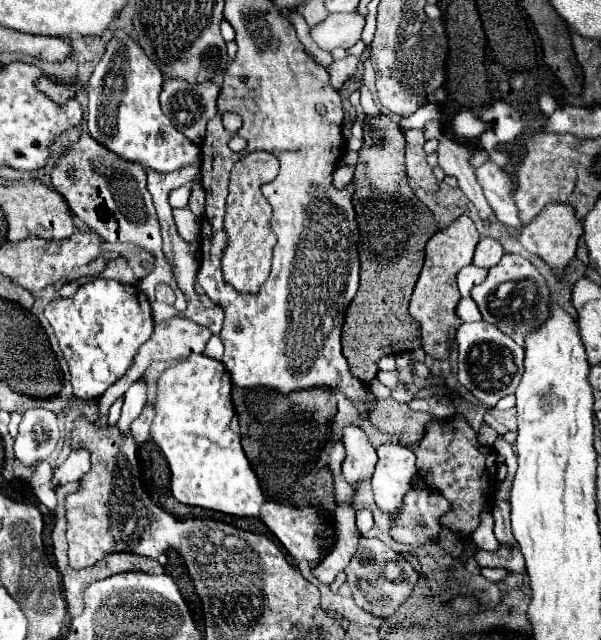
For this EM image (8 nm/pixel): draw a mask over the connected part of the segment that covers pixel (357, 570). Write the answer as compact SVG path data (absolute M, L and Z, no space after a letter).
M365 537L359 539L359 549L353 555L351 563L345 567L345 575L353 591L355 603L363 611L367 611L369 615L381 621L393 615L397 607L401 607L411 597L411 593L415 591L415 585L419 583L419 573L403 555L391 549L385 549L385 543L381 543L379 539L365 539Z

